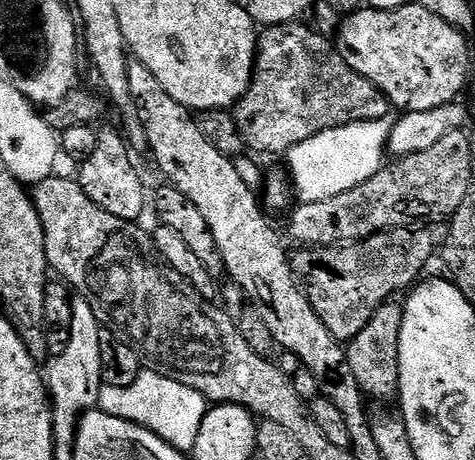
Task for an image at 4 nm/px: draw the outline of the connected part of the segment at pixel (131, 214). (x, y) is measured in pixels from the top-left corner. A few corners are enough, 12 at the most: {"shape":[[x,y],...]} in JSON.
{"shape":[[98,131],[80,161],[87,198],[137,222],[145,184],[120,131]]}

